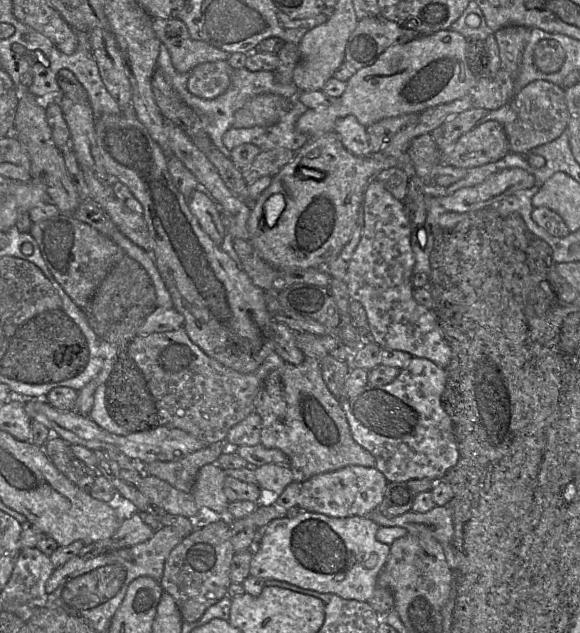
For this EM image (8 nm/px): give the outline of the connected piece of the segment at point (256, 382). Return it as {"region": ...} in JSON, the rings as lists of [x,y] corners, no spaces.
{"region":[[[183,327],[177,330],[135,336],[122,350],[132,359],[145,378],[158,411],[160,426],[180,429],[201,442],[215,444],[223,442],[229,430],[255,412],[255,406],[262,391],[266,376],[284,365],[276,353],[271,353],[253,373],[240,373],[210,358],[191,341]]]}

